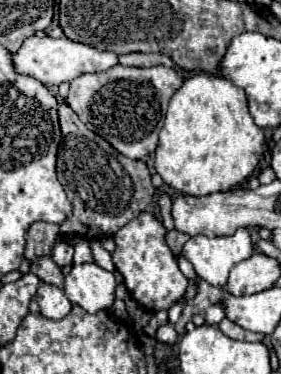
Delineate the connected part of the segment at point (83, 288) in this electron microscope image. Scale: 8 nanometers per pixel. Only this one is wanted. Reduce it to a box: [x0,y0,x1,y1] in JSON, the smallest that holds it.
[64,263,116,313]

